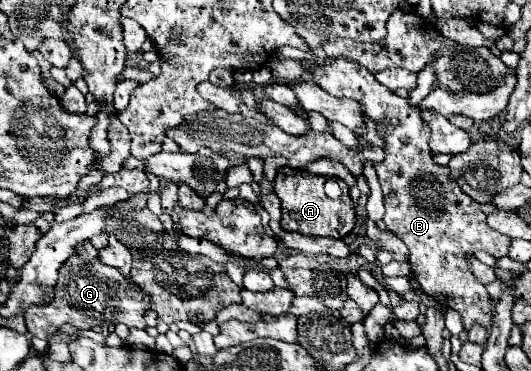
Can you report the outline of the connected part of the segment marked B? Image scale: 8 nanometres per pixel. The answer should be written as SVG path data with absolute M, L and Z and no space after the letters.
M344 57L332 59L330 63L312 69L312 75L324 91L334 97L350 97L358 101L366 117L382 123L386 157L382 163L376 163L374 169L384 191L384 223L410 249L408 263L420 289L434 297L442 307L458 311L466 331L472 323L490 327L490 295L486 287L472 275L468 267L468 255L482 249L494 257L504 257L508 255L508 245L512 239L494 231L486 223L486 213L482 211L480 203L464 195L460 185L452 181L446 165L434 163L434 153L428 145L428 123L422 119L420 109L408 105L408 99L398 97L380 85L368 69Z

